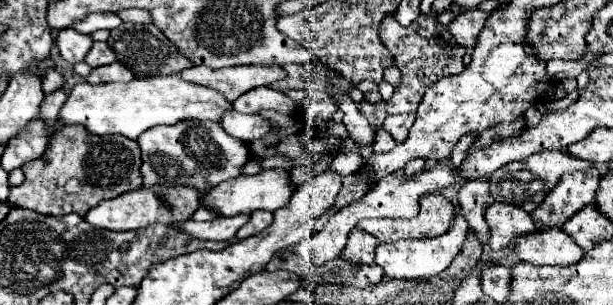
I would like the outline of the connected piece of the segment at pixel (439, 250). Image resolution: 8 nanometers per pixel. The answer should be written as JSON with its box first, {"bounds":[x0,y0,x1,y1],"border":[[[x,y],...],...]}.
{"bounds":[375,213,469,279],"border":[[[455,213],[451,221],[451,229],[439,237],[427,239],[427,241],[397,241],[397,243],[381,243],[375,249],[375,263],[383,269],[387,277],[397,279],[429,279],[435,273],[441,273],[449,267],[449,263],[455,259],[463,245],[463,237],[467,233],[469,225],[463,217],[463,213]]]}

